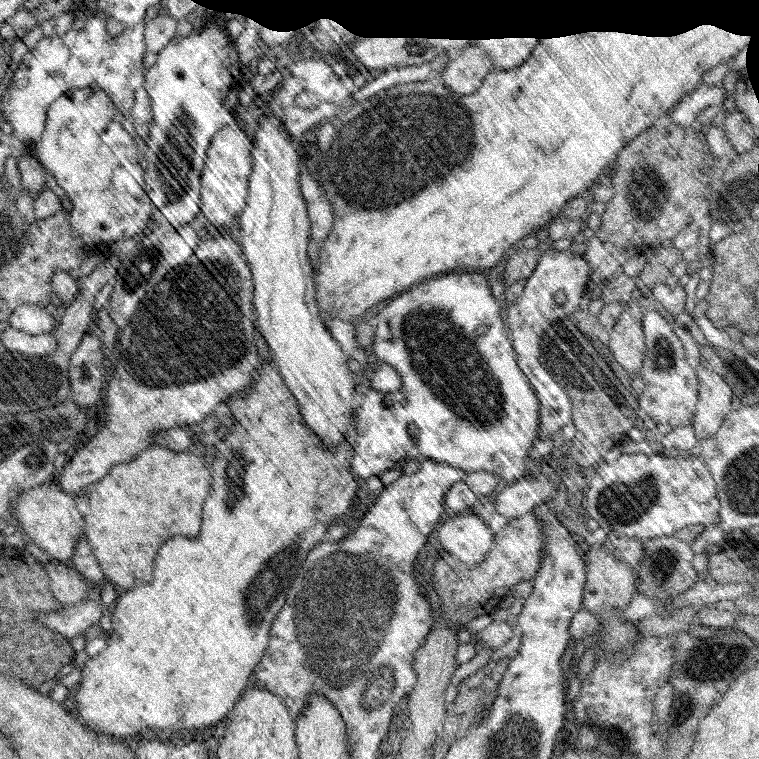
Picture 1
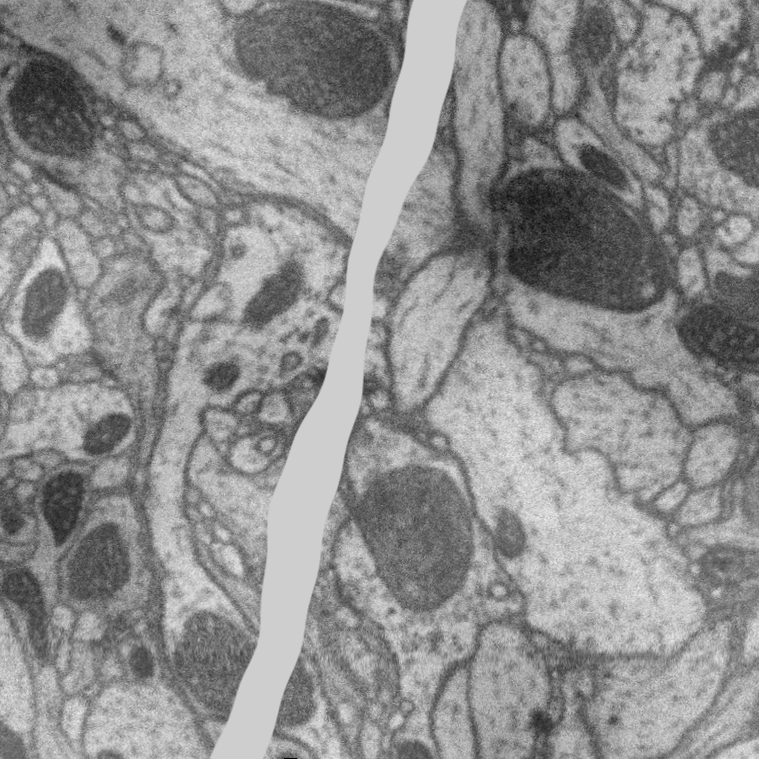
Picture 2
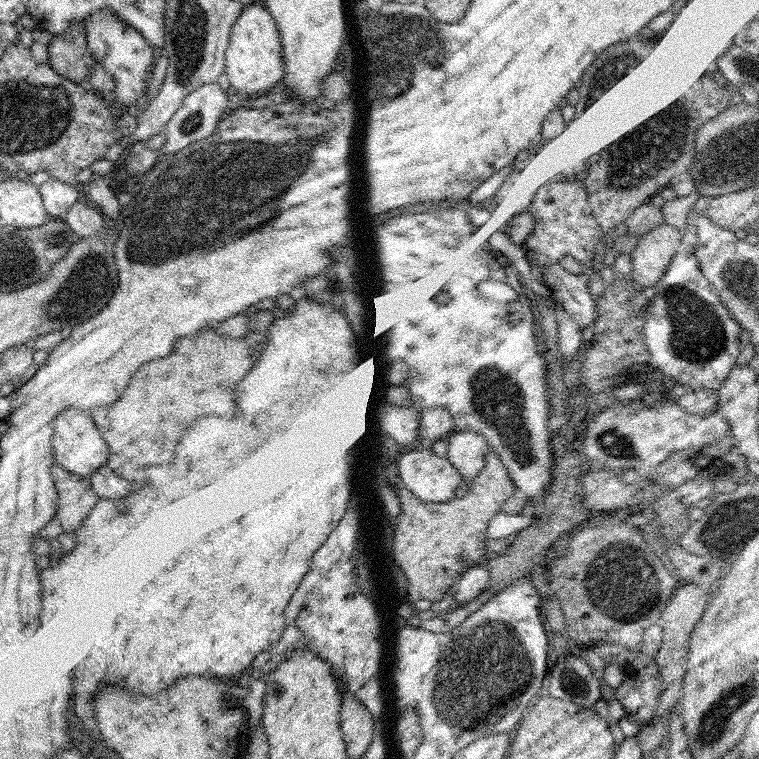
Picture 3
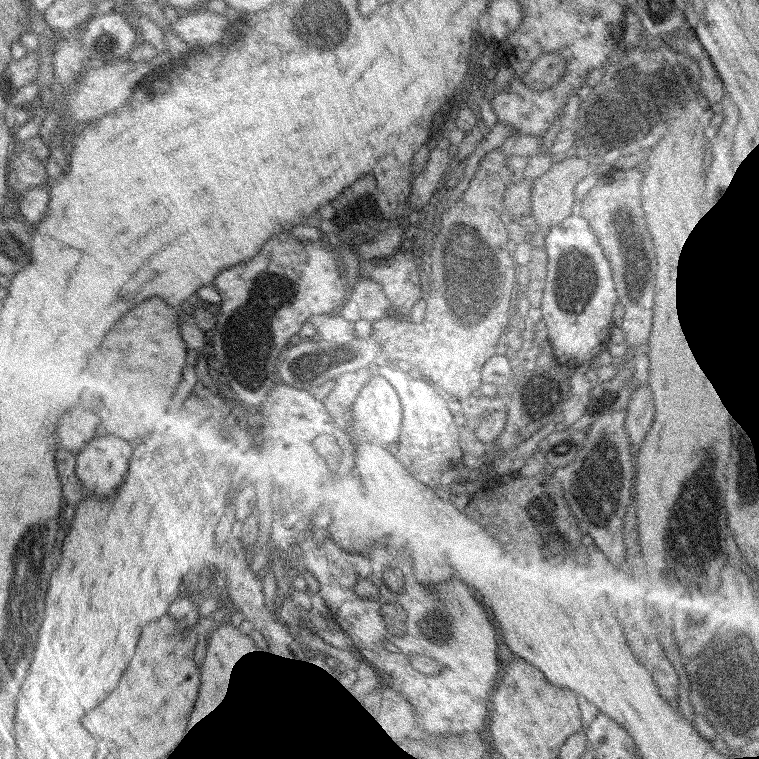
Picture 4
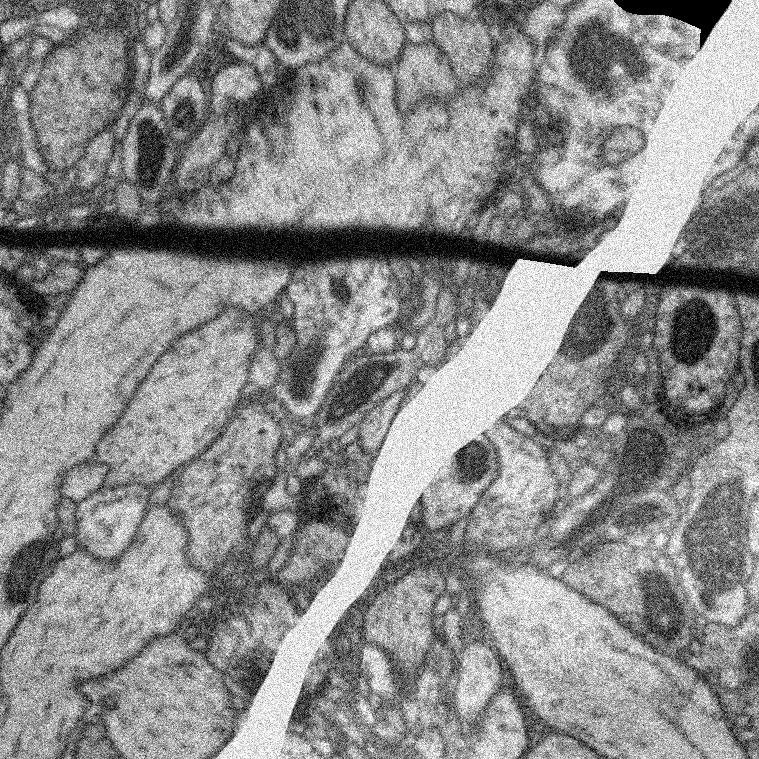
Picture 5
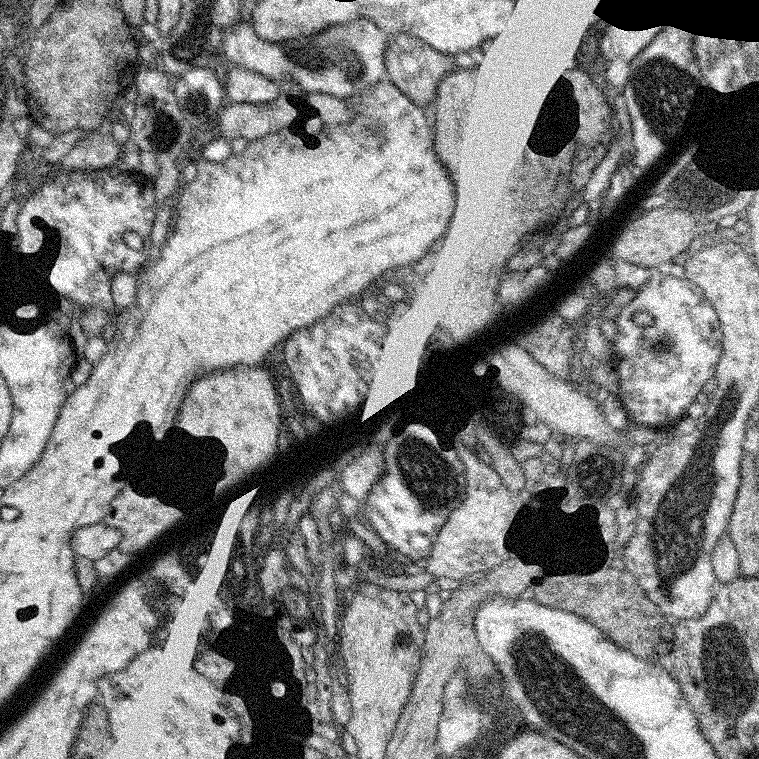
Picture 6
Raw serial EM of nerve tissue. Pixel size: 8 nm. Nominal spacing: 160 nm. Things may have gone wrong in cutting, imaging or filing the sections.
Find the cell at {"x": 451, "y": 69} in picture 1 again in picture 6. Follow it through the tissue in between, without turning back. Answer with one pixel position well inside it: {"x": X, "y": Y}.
{"x": 528, "y": 183}

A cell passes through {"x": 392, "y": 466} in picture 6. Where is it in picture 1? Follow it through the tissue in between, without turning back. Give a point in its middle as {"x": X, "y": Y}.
{"x": 469, "y": 538}

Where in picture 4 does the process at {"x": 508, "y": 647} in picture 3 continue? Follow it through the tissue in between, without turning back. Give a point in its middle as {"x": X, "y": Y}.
{"x": 453, "y": 629}

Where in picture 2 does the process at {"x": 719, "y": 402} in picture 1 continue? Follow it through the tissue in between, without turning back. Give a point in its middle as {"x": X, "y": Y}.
{"x": 11, "y": 371}

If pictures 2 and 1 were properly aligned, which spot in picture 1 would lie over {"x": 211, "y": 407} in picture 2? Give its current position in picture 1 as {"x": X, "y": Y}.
{"x": 508, "y": 491}

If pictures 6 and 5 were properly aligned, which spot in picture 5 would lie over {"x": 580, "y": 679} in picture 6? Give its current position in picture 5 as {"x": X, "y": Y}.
{"x": 607, "y": 682}

